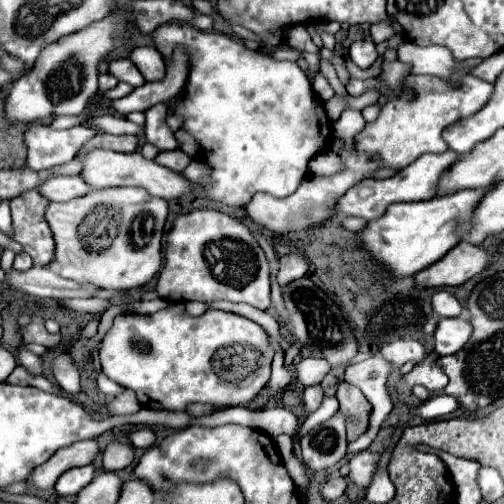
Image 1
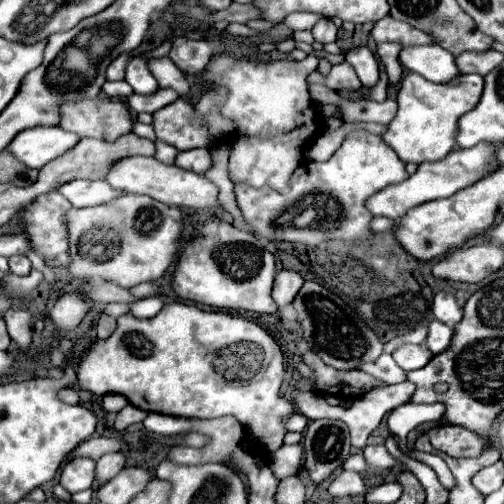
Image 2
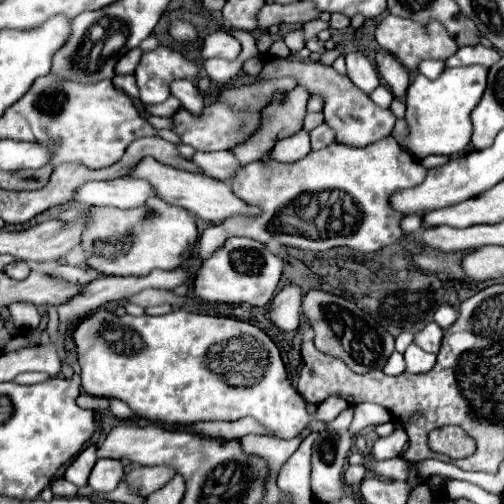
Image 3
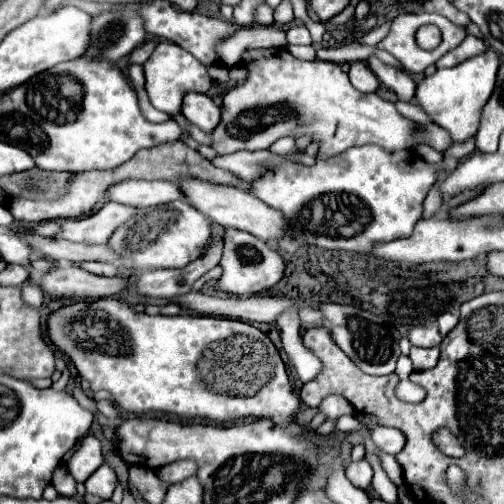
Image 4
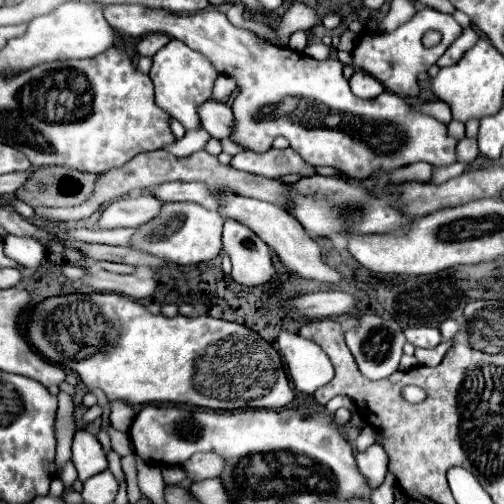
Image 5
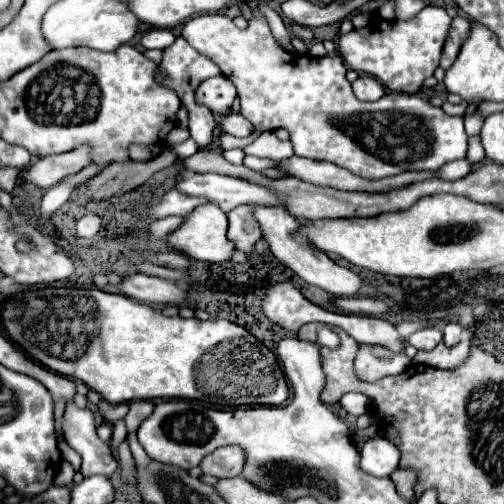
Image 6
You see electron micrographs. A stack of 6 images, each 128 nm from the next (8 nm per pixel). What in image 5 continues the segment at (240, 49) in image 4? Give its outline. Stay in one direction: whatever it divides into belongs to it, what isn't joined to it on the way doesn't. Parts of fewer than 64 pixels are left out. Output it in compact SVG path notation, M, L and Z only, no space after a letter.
M294 2L288 12L284 14L282 22L274 28L276 32L276 44L288 46L288 38L296 30L310 30L316 24L316 14L312 8L308 8L302 2Z

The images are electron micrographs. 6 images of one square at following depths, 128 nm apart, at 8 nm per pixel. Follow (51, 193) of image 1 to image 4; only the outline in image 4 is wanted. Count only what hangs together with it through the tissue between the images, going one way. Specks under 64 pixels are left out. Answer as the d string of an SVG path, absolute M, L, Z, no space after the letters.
M120 180L106 192L108 200L134 208L148 208L182 198L176 184L166 180Z

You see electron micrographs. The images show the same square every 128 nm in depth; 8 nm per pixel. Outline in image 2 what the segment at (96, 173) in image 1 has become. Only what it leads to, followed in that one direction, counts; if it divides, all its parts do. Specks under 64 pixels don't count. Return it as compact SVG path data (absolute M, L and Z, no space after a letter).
M130 156L130 158L116 160L116 164L110 166L104 180L116 190L146 194L168 206L188 206L188 208L196 208L196 210L202 210L208 206L218 206L218 200L216 200L218 188L212 182L208 182L202 174L182 170L178 166L168 166L168 164L162 164L162 162L158 162L154 158L146 158L146 156Z

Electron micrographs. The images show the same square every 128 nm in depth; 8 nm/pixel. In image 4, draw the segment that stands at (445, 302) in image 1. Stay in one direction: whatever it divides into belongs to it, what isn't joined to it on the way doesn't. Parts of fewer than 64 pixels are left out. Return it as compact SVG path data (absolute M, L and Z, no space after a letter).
M444 312L444 314L438 316L438 328L440 328L442 336L446 336L456 324L458 324L458 316L454 316L450 312Z

